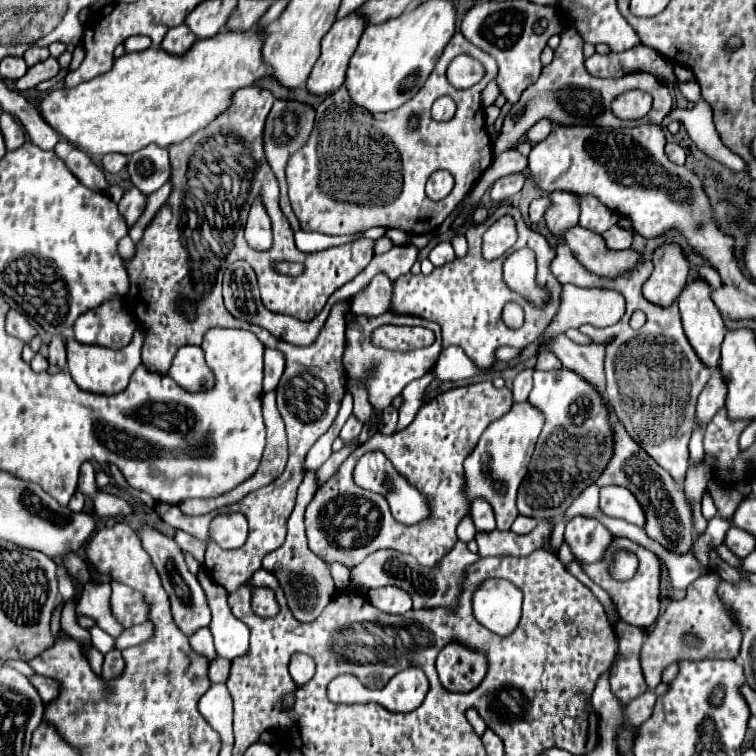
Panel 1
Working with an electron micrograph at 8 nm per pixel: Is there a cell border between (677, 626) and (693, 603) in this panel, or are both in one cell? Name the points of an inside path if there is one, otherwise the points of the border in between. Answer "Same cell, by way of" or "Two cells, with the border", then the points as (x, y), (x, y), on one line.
Same cell, by way of (686, 615)

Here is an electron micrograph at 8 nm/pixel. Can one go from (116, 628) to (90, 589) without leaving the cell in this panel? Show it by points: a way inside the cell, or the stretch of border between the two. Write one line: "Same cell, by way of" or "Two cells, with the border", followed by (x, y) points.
Same cell, by way of (99, 610)

